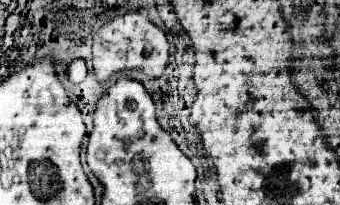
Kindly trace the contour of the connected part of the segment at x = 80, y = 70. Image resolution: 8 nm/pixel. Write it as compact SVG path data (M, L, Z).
M76 59L68 66L68 76L72 82L83 82L87 71L87 66L82 59Z

